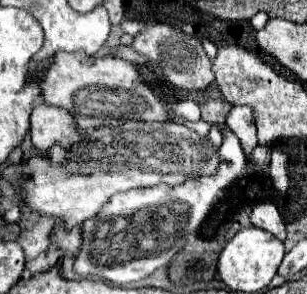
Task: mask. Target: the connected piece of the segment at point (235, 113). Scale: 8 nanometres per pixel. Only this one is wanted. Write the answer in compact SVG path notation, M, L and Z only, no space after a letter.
M234 106L226 118L226 126L240 138L242 150L246 158L250 158L252 150L256 148L256 128L254 128L254 116L250 108Z

